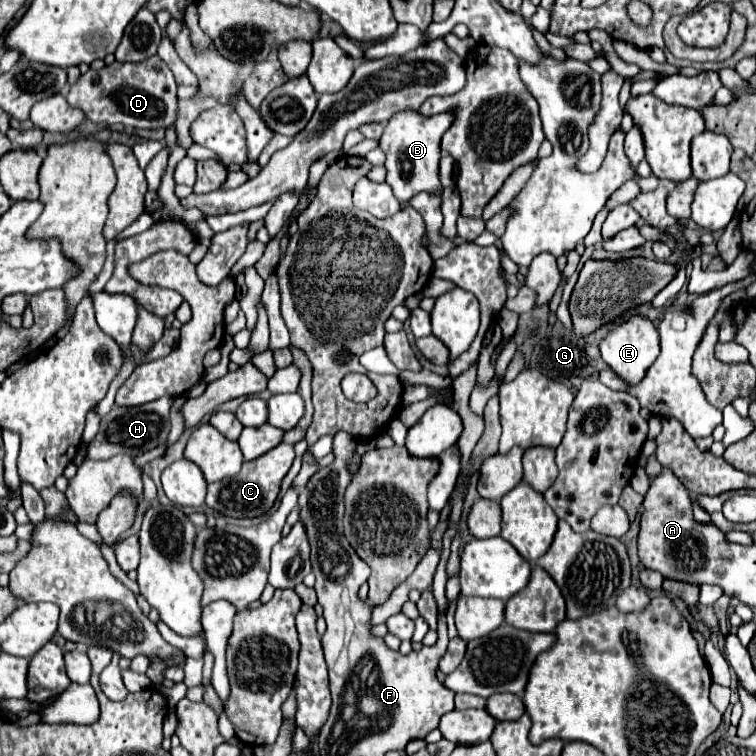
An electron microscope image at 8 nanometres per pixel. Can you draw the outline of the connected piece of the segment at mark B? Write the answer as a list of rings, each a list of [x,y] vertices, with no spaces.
[[[401,111],[387,121],[379,147],[387,155],[385,181],[391,185],[401,205],[407,205],[421,191],[431,195],[443,193],[443,185],[439,181],[439,159],[441,159],[439,143],[441,143],[441,135],[447,131],[447,127],[451,127],[453,119],[455,115],[451,115],[451,111],[439,113],[435,117],[423,117],[415,111]]]

